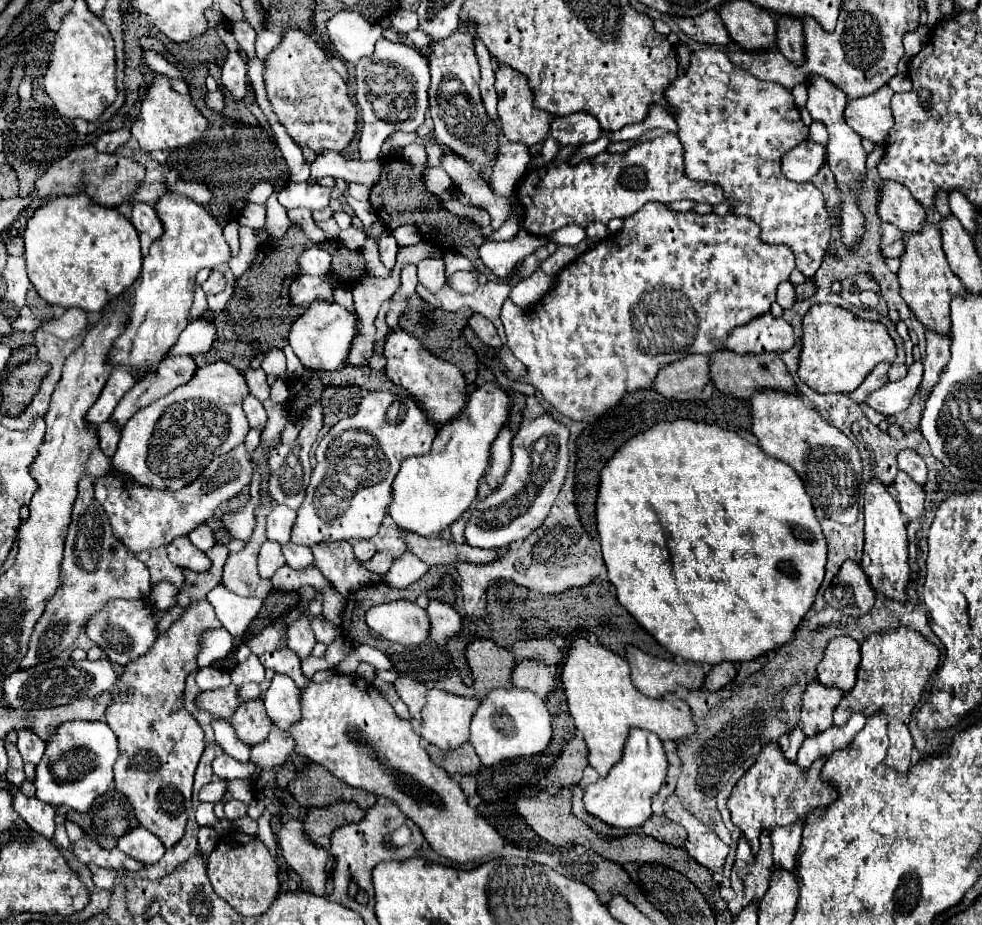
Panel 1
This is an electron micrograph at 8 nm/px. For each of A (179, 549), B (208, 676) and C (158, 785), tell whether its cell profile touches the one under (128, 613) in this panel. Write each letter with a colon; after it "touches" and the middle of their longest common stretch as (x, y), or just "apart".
A: apart
B: apart
C: touches (142, 654)

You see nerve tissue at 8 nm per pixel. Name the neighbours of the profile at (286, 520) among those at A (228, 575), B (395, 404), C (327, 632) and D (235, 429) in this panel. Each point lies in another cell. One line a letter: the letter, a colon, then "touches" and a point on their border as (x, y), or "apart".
A: touches (266, 521)
B: touches (293, 525)
C: apart
D: apart

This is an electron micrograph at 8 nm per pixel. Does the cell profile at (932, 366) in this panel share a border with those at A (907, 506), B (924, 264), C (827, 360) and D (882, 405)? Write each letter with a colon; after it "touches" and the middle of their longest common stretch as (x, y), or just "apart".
A: apart
B: touches (936, 330)
C: apart
D: touches (922, 375)

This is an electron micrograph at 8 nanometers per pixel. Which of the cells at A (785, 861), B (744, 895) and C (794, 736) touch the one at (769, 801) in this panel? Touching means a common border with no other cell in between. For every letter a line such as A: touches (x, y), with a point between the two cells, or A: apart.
A: touches (785, 824)
B: touches (758, 841)
C: touches (783, 753)

